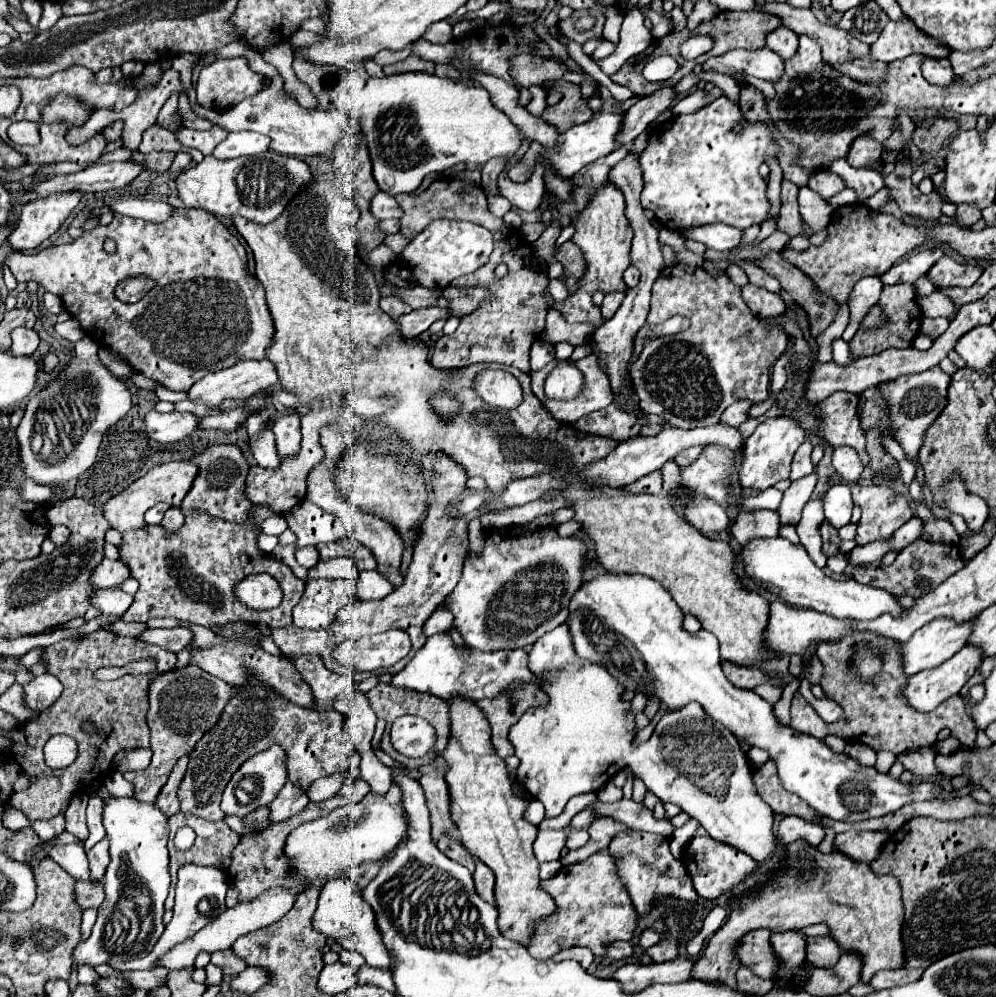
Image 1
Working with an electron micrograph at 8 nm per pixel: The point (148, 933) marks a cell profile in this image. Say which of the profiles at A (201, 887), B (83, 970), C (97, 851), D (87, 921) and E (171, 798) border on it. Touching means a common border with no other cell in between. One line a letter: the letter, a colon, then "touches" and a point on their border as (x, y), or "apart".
A: touches (140, 957)
B: touches (85, 963)
C: touches (109, 857)
D: touches (93, 925)
E: touches (160, 810)

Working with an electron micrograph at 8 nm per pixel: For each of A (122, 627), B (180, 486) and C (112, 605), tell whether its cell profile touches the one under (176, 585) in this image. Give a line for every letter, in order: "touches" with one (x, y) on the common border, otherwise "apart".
A: touches (133, 622)
B: touches (133, 528)
C: touches (129, 607)

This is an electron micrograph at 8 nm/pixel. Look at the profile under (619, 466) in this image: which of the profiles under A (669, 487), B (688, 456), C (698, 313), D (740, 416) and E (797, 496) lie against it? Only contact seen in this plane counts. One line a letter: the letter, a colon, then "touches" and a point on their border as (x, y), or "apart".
A: touches (666, 462)
B: touches (688, 448)
C: touches (694, 427)
D: touches (727, 424)
E: apart

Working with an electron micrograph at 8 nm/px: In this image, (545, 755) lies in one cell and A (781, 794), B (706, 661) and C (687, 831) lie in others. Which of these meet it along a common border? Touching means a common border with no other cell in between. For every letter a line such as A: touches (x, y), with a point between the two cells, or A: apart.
A: touches (758, 792)
B: touches (590, 660)
C: touches (695, 819)

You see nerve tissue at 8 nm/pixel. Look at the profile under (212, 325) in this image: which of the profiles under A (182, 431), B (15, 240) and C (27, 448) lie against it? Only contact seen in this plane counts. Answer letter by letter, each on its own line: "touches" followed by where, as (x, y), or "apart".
A: apart
B: touches (22, 251)
C: touches (94, 339)

